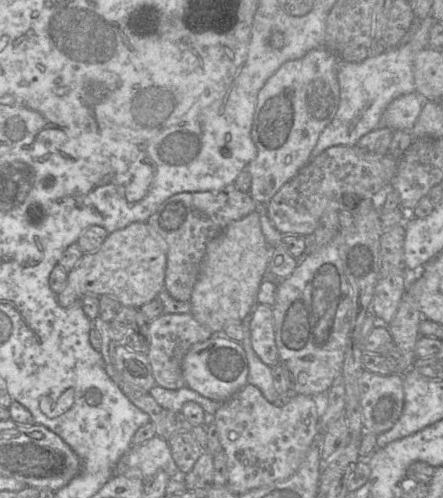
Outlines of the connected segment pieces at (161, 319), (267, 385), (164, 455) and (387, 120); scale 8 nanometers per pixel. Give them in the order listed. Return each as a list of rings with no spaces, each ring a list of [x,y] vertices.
[[[163,313],[148,323],[150,333],[149,348],[146,353],[150,362],[156,385],[166,389],[176,390],[186,386],[182,361],[186,353],[195,343],[208,340],[212,331],[199,323],[191,313]]]
[[[244,322],[244,338],[240,344],[245,350],[248,361],[247,383],[257,387],[268,402],[274,403],[278,393],[274,387],[271,367],[263,363],[255,353],[251,345],[250,330],[247,322]]]
[[[155,435],[138,447],[132,447],[123,455],[115,467],[114,474],[146,480],[160,470],[166,472],[170,479],[183,478],[185,475],[177,468],[167,441]]]
[[[417,93],[401,95],[392,100],[382,115],[382,125],[390,129],[411,130],[421,112]]]

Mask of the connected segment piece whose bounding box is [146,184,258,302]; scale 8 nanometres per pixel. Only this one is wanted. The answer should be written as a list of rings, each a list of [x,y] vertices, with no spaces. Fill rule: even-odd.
[[[230,184],[219,191],[181,192],[164,201],[146,221],[164,239],[167,245],[164,289],[175,300],[189,302],[208,244],[231,222],[244,218],[256,211],[257,208],[258,203],[254,201],[250,193],[238,190],[235,184]]]

